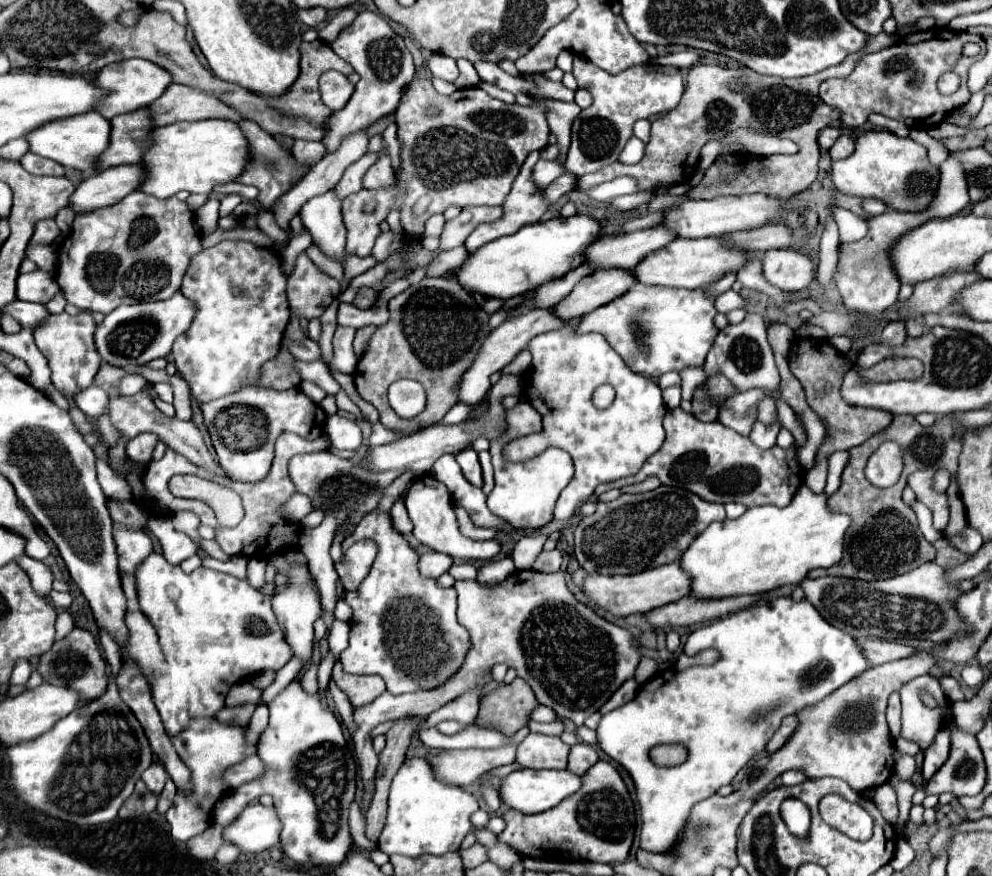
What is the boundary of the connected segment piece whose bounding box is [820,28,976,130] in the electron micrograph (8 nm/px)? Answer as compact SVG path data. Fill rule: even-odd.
M932 28L924 32L914 32L902 38L898 44L884 48L876 54L868 54L862 58L856 66L856 70L848 78L834 78L826 80L820 86L820 98L832 108L838 108L842 112L842 124L846 128L862 128L872 112L880 112L888 118L902 120L908 126L920 126L920 128L934 128L946 120L946 116L968 102L970 92L966 86L966 72L974 64L976 58L962 56L958 64L954 66L954 72L962 78L960 88L952 96L942 96L938 92L938 78L944 72L950 72L952 66L946 64L944 56L944 28ZM912 70L924 72L924 84L922 88L912 88L908 84L908 78Z

